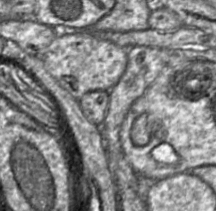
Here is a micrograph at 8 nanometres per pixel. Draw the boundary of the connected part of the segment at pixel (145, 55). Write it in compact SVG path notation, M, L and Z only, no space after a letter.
M133 46L127 49L127 66L125 72L109 91L109 104L105 118L98 124L108 157L109 170L114 177L114 170L117 168L117 159L123 155L120 143L120 130L122 122L128 113L131 105L141 97L147 88L154 82L166 63L161 57L161 48L148 46Z

